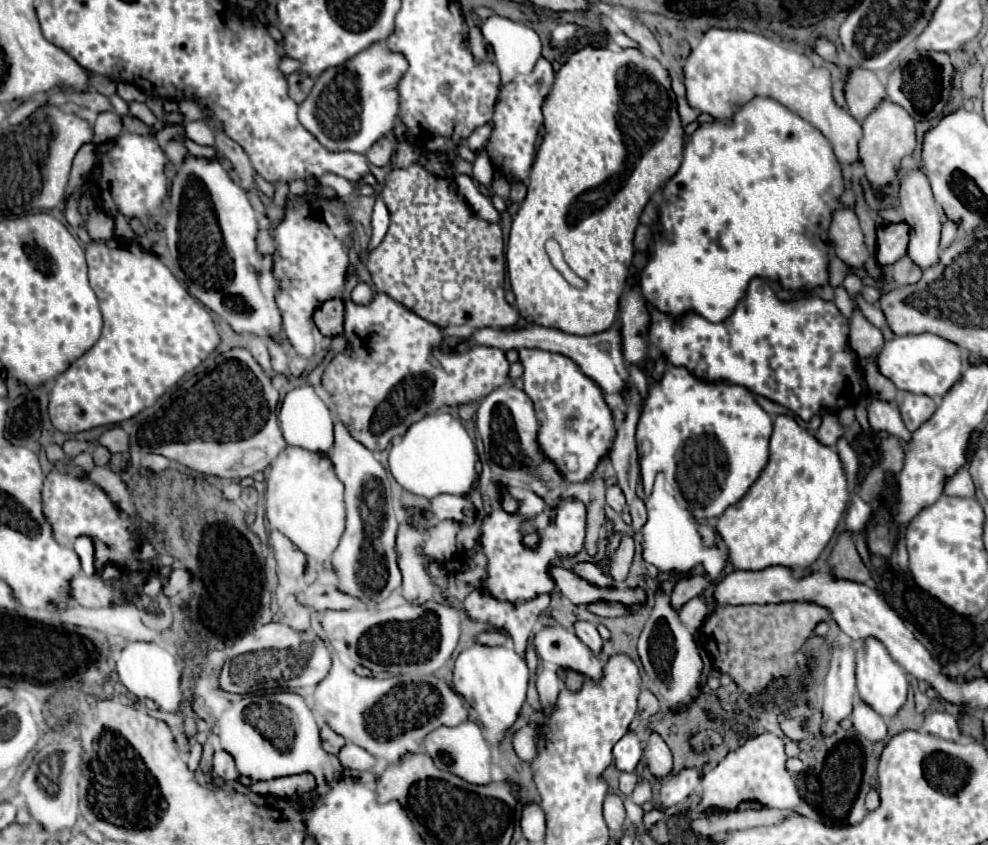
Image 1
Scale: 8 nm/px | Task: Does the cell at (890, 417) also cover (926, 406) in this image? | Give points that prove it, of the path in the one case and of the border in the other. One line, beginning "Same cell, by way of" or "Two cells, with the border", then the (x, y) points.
Two cells, with the border (900, 401), (900, 412), (903, 423), (912, 434)

